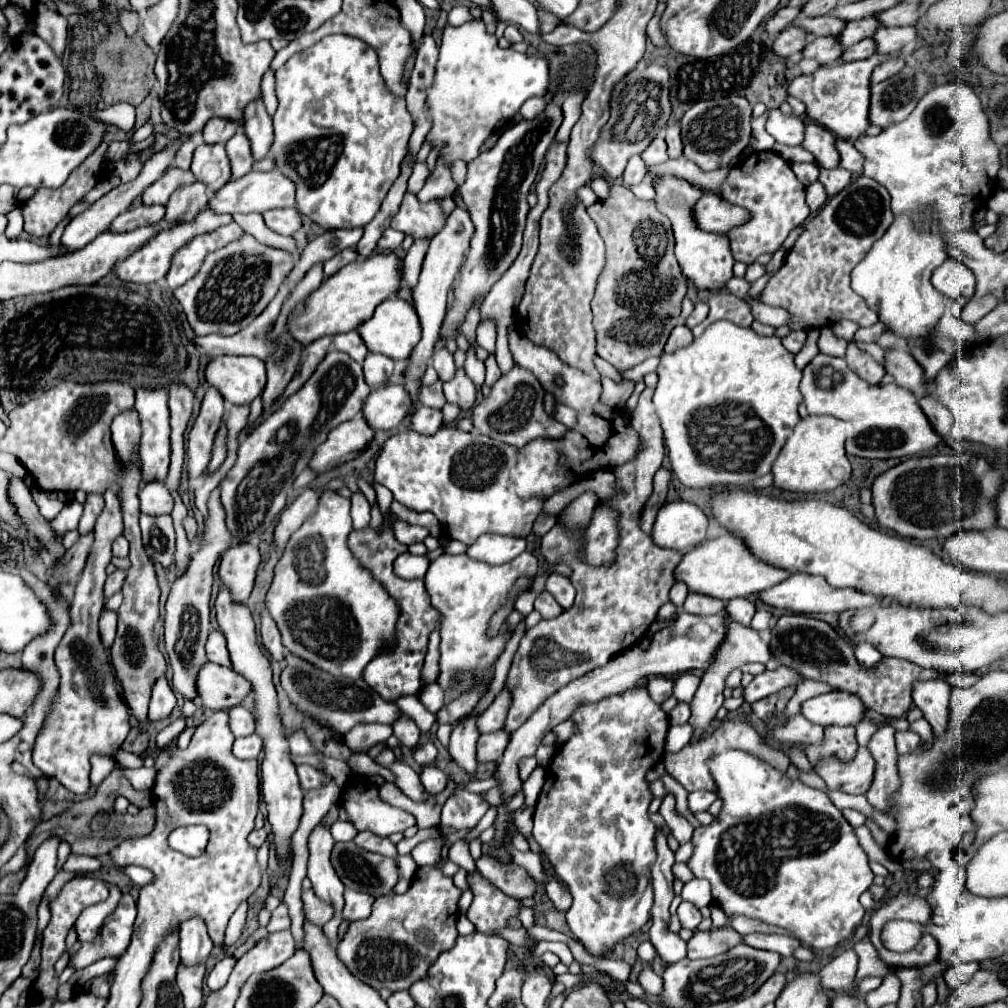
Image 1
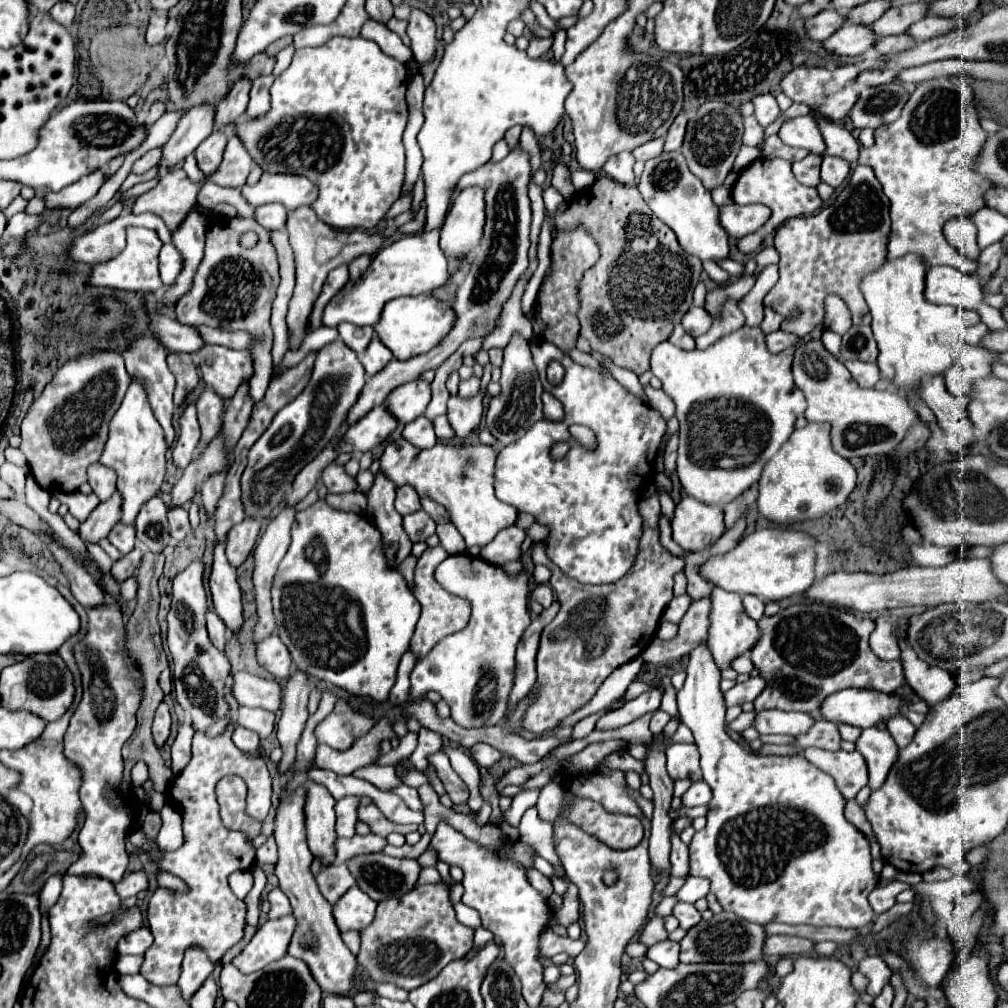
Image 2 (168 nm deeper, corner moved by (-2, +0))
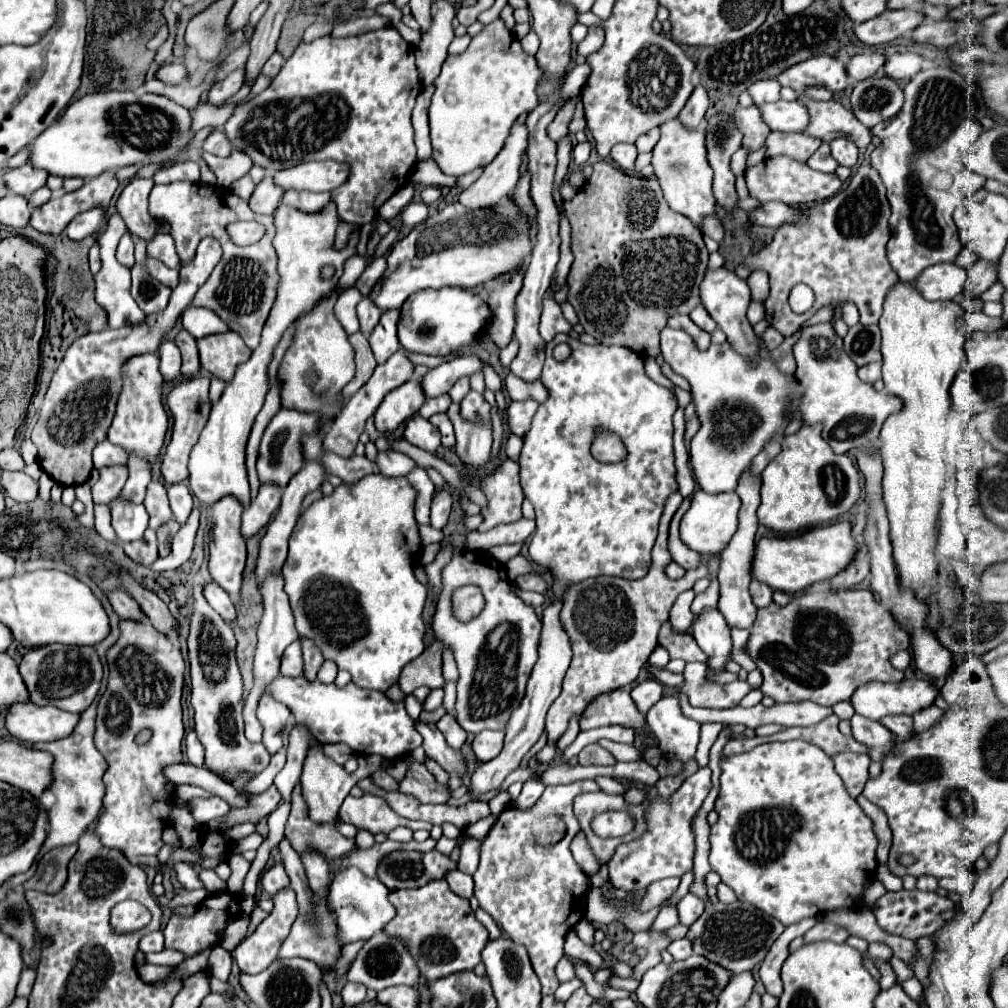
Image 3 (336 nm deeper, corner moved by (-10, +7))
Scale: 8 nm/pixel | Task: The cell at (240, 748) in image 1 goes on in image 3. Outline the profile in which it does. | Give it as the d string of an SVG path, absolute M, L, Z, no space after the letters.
M280 571L268 575L260 587L260 593L264 597L264 615L262 621L258 625L258 647L256 647L256 657L254 657L254 687L250 691L250 695L246 697L244 703L244 725L246 725L246 737L252 743L262 741L262 725L256 719L256 703L260 699L260 695L264 693L264 687L276 677L278 667L280 667L280 657L284 653L284 649L298 639L294 623L292 623L292 611L290 611L290 603L288 603L288 595L284 593L284 575Z

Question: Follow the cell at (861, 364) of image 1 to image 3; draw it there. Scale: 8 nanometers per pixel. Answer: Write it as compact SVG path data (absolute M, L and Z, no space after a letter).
M868 363L868 365L864 365L864 367L858 369L858 377L864 383L874 383L874 381L878 381L882 377L880 369L882 369L882 363Z

